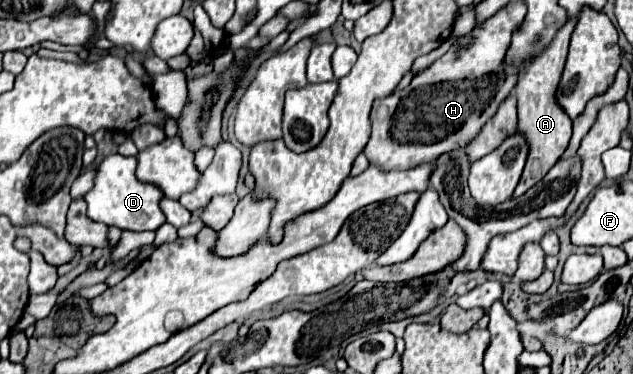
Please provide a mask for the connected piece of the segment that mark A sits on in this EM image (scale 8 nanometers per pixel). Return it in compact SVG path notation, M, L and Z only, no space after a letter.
M570 18L566 22L566 26L558 32L558 38L554 38L554 46L548 46L522 74L522 78L518 78L516 84L516 98L518 98L518 118L520 118L520 132L524 134L526 142L528 142L528 160L522 172L522 178L516 186L514 196L524 194L528 188L532 188L562 156L562 152L568 146L570 140L570 130L572 130L572 120L566 114L566 110L558 104L556 100L556 90L562 78L562 70L564 70L564 62L566 62L566 52L568 52L568 42L570 42L570 34L576 26L576 18Z

